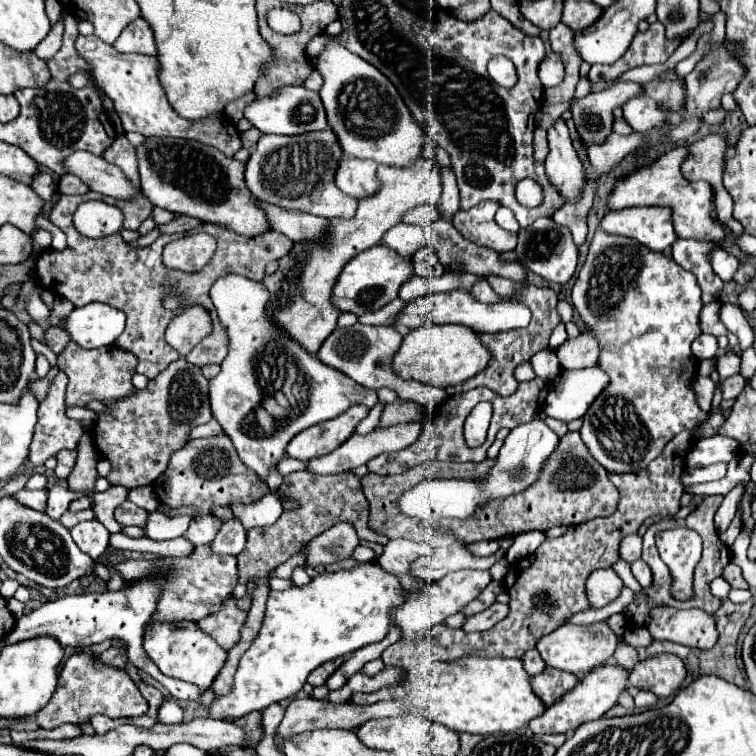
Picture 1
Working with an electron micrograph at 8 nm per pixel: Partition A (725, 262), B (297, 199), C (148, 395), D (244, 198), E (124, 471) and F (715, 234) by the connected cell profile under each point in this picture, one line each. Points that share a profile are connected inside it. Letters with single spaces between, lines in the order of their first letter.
A
B
C E
D
F

